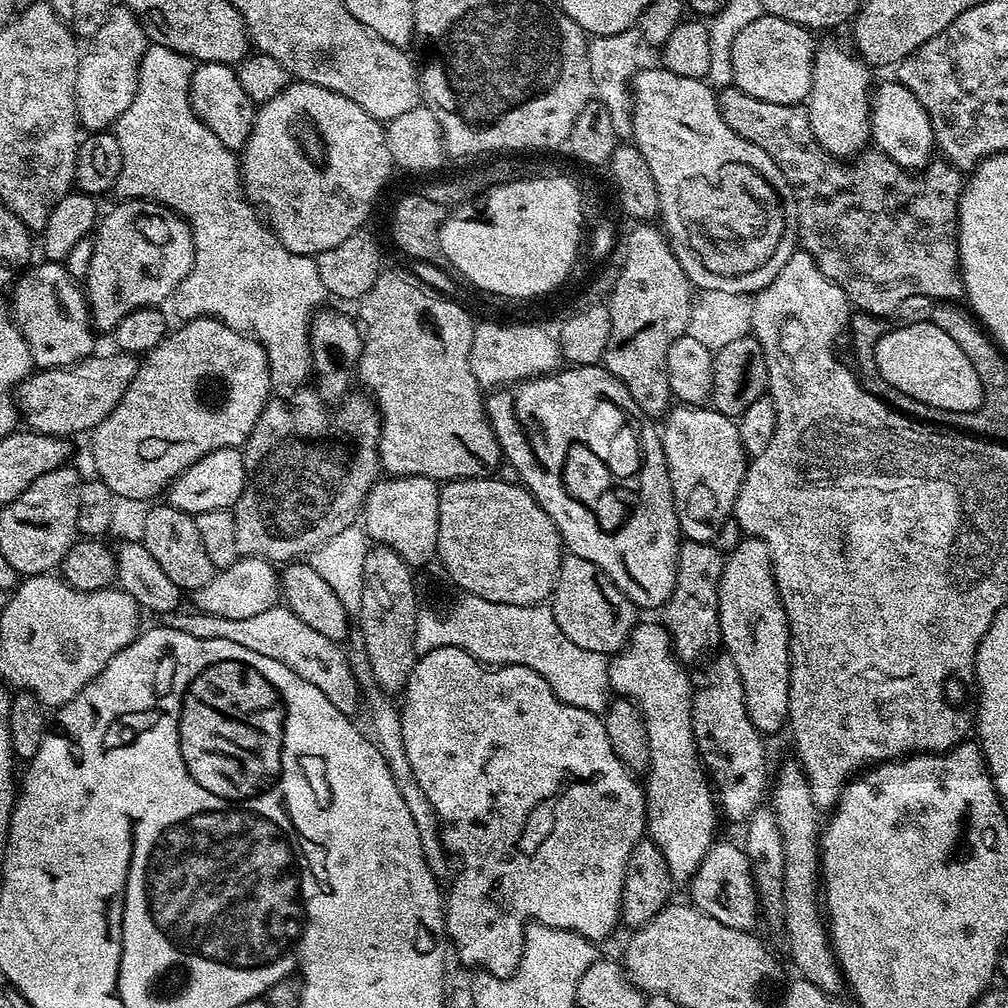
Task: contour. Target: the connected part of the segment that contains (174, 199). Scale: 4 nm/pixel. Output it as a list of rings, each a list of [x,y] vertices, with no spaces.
[[[152,44],[144,51],[144,57],[140,63],[140,77],[138,78],[140,89],[134,94],[134,102],[130,102],[126,114],[122,114],[114,125],[118,146],[122,146],[122,174],[118,174],[115,191],[117,193],[121,192],[119,194],[121,197],[130,200],[157,200],[159,204],[165,204],[167,208],[176,209],[187,220],[194,238],[194,262],[190,274],[180,283],[174,297],[176,312],[181,316],[181,321],[187,322],[197,320],[199,316],[210,316],[221,320],[226,327],[232,328],[235,332],[251,334],[260,341],[261,346],[266,350],[273,381],[280,383],[281,380],[284,384],[292,384],[295,380],[306,379],[313,371],[309,328],[312,324],[314,310],[319,309],[325,303],[323,300],[326,300],[322,278],[318,278],[318,266],[315,259],[311,256],[294,254],[290,250],[286,250],[286,246],[280,244],[280,239],[274,235],[260,213],[249,204],[240,182],[240,165],[237,153],[233,149],[222,146],[222,142],[218,142],[216,135],[194,114],[192,103],[188,97],[188,87],[192,81],[193,67],[194,61],[191,56],[183,56],[161,44]]]

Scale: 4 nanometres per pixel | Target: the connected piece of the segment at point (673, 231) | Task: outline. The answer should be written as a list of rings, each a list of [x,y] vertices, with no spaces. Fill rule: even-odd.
[[[644,66],[632,78],[630,93],[633,114],[631,139],[639,148],[642,158],[646,158],[646,166],[650,166],[650,174],[654,174],[654,182],[658,186],[660,195],[660,216],[662,221],[664,220],[662,228],[671,243],[672,253],[676,255],[682,270],[688,276],[689,284],[700,290],[724,290],[742,296],[760,292],[778,274],[778,270],[782,270],[782,266],[786,266],[786,262],[798,248],[796,199],[782,170],[774,162],[774,158],[770,158],[770,154],[766,154],[766,150],[746,142],[746,138],[734,134],[734,130],[730,130],[730,126],[726,126],[726,122],[722,122],[722,114],[718,114],[716,105],[716,92],[704,80],[679,76],[663,66],[657,66],[657,68],[645,68]],[[775,252],[777,252],[776,260],[768,260]]]

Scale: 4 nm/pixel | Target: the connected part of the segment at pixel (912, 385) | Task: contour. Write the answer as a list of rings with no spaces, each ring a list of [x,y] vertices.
[[[920,320],[917,324],[904,324],[901,328],[885,331],[884,335],[876,341],[876,368],[882,374],[890,386],[897,388],[902,394],[906,394],[912,400],[922,402],[931,408],[938,410],[950,410],[951,412],[973,412],[982,406],[984,391],[978,370],[966,358],[962,346],[954,342],[946,330],[942,330],[936,323]]]

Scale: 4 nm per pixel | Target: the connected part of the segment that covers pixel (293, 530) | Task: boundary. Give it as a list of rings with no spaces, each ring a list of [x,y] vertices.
[[[349,395],[335,409],[336,412],[332,416],[332,420],[324,420],[320,424],[320,444],[304,444],[304,435],[312,432],[316,428],[316,420],[312,416],[304,416],[308,412],[308,408],[304,404],[300,404],[295,408],[288,400],[269,399],[268,405],[262,410],[262,414],[258,418],[258,422],[254,426],[254,430],[248,435],[248,439],[242,445],[244,453],[244,469],[248,475],[248,481],[244,483],[242,494],[238,498],[238,502],[234,506],[234,531],[238,541],[238,550],[241,556],[257,556],[263,560],[270,560],[273,564],[280,566],[285,562],[296,562],[301,559],[300,556],[311,554],[316,549],[322,547],[330,538],[334,538],[338,534],[342,534],[342,530],[353,527],[357,523],[358,517],[361,515],[364,500],[368,497],[368,491],[376,485],[378,477],[381,475],[380,466],[380,414],[371,399],[367,395],[355,396]]]

